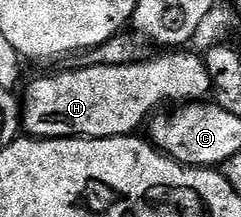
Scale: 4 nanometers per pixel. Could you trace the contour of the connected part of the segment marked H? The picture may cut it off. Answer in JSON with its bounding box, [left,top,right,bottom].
[21,49,213,139]

